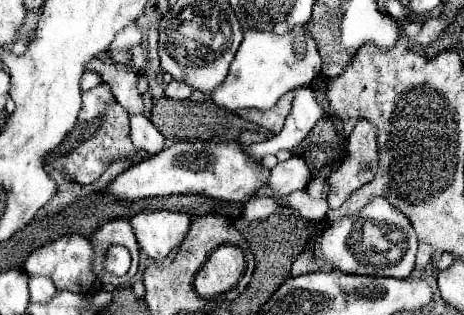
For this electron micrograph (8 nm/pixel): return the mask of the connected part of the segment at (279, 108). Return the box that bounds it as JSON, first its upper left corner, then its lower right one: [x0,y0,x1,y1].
[236,91,294,133]

